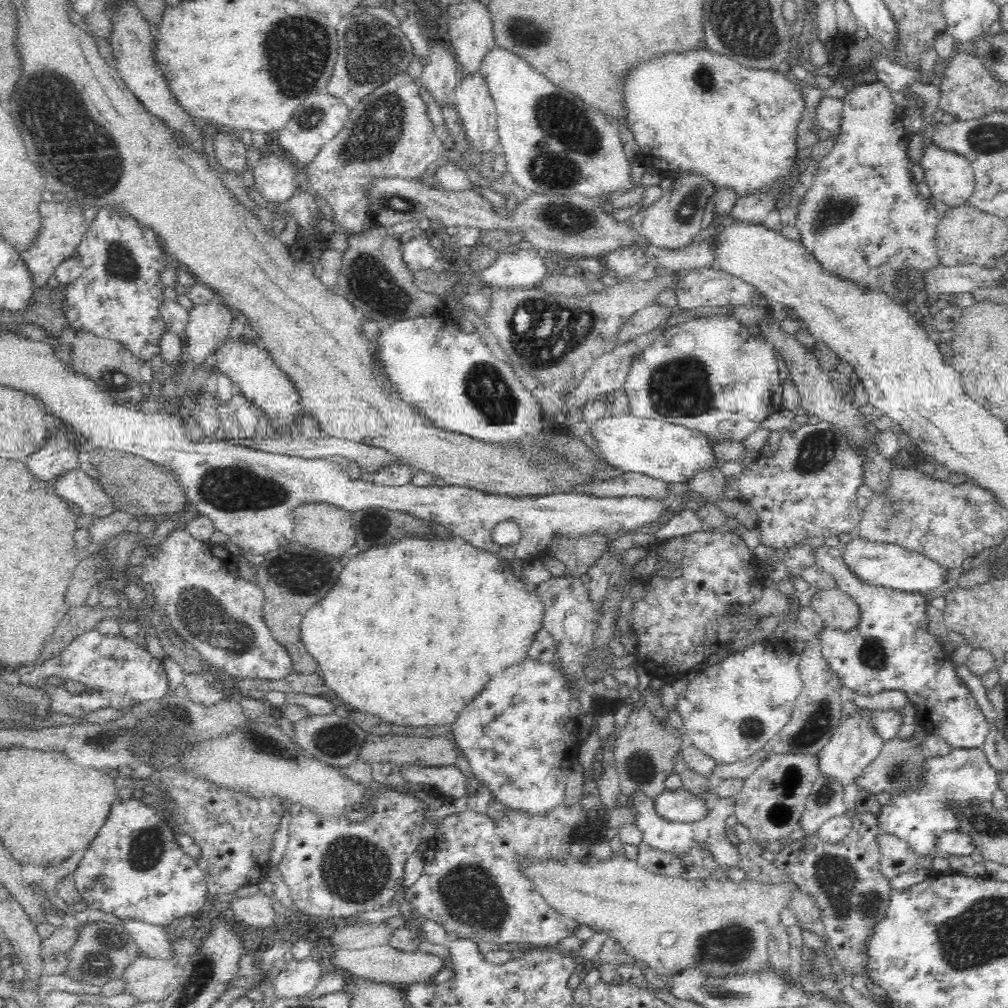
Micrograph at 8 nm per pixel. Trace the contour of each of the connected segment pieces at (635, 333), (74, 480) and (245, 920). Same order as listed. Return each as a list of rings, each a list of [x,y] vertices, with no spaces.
[[[659,302],[647,306],[638,312],[635,312],[630,320],[627,320],[618,331],[618,340],[620,344],[625,344],[631,339],[648,334],[651,330],[668,321],[672,312],[676,308],[659,305]]]
[[[79,467],[66,472],[63,476],[57,477],[54,482],[55,493],[72,504],[82,516],[99,516],[104,517],[115,512],[115,508],[112,504],[112,499],[105,494],[103,488],[99,485],[96,479],[92,479],[84,470]]]
[[[262,892],[251,897],[234,898],[230,908],[234,910],[236,922],[247,930],[259,931],[274,924],[276,914],[272,900]]]

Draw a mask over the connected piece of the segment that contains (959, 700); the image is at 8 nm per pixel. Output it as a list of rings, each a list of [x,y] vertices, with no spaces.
[[[821,545],[815,548],[815,555],[817,560],[817,565],[822,569],[826,570],[835,580],[836,588],[842,590],[845,594],[848,594],[856,604],[860,607],[861,610],[861,619],[857,624],[856,628],[853,628],[849,631],[838,632],[835,630],[829,633],[829,628],[826,626],[823,628],[821,635],[822,641],[822,654],[825,656],[825,659],[829,662],[829,665],[832,667],[832,670],[840,677],[840,680],[843,682],[844,686],[850,688],[850,690],[854,690],[861,695],[876,695],[884,692],[884,690],[901,690],[906,696],[907,700],[913,704],[916,712],[916,721],[918,723],[922,723],[924,727],[924,731],[929,734],[936,734],[942,737],[943,740],[946,740],[946,743],[950,744],[951,748],[980,748],[983,746],[987,735],[990,730],[990,723],[986,720],[984,713],[980,711],[980,707],[978,706],[977,700],[974,698],[974,695],[970,692],[970,689],[965,685],[965,683],[961,680],[961,678],[957,675],[957,670],[955,669],[955,664],[952,662],[951,656],[947,656],[944,651],[940,650],[938,645],[938,639],[932,639],[928,628],[928,619],[926,618],[926,604],[925,604],[925,596],[916,594],[916,593],[908,593],[906,591],[898,591],[894,588],[885,588],[877,585],[870,585],[870,583],[866,583],[861,578],[858,578],[850,567],[846,564],[844,560],[843,553],[836,547],[828,547],[827,545]]]

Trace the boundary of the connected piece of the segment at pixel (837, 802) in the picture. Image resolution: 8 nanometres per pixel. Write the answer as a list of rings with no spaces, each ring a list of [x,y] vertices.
[[[819,773],[806,799],[805,811],[801,818],[803,832],[808,835],[817,833],[818,828],[830,818],[846,814],[844,793],[845,786],[841,780]]]

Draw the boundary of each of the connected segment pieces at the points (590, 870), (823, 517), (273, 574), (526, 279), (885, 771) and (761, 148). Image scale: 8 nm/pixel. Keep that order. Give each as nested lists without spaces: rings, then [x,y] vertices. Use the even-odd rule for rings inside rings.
[[[618,852],[606,861],[589,856],[583,863],[578,857],[572,857],[566,864],[550,859],[526,865],[524,860],[521,870],[532,879],[550,906],[580,922],[582,930],[592,929],[600,936],[616,940],[627,954],[634,956],[639,964],[644,961],[645,967],[661,978],[688,968],[700,968],[712,977],[746,975],[766,969],[772,929],[780,923],[780,912],[794,907],[793,896],[800,890],[794,882],[760,882],[748,878],[742,882],[730,878],[692,880],[657,875]]]
[[[821,421],[806,423],[798,430],[770,432],[765,446],[757,453],[756,462],[744,469],[738,478],[725,478],[723,496],[728,500],[750,502],[760,523],[760,544],[784,550],[810,537],[831,537],[854,534],[861,520],[862,510],[857,505],[857,493],[863,484],[864,458],[848,443],[838,426]]]
[[[294,542],[294,550],[290,550],[290,546],[280,546],[278,550],[266,554],[262,566],[256,572],[258,576],[254,577],[254,582],[265,595],[265,623],[272,636],[290,653],[296,673],[310,674],[319,670],[318,661],[308,652],[301,638],[301,622],[308,608],[326,596],[330,586],[336,582],[340,570],[342,564],[338,564],[336,558],[326,556],[322,552],[314,552],[311,548]]]
[[[530,248],[528,250],[520,249],[519,252],[505,254],[500,253],[498,259],[494,261],[492,266],[478,271],[482,282],[493,286],[493,288],[510,288],[510,287],[529,287],[537,284],[546,278],[550,270],[544,265],[544,254],[538,250]]]
[[[915,736],[903,737],[888,740],[883,744],[880,754],[863,770],[856,779],[860,788],[865,788],[868,792],[878,794],[878,792],[909,793],[919,791],[925,783],[925,762],[928,758],[928,751],[923,744],[925,739],[916,739]]]
[[[692,50],[692,52],[670,52],[664,54],[660,58],[652,58],[648,62],[638,64],[636,68],[632,68],[632,72],[626,78],[624,84],[624,108],[626,108],[626,122],[628,128],[634,135],[634,140],[638,145],[637,161],[644,166],[666,167],[669,172],[678,172],[685,170],[686,172],[699,172],[709,178],[718,188],[731,188],[737,192],[738,196],[752,194],[760,188],[768,188],[768,186],[776,186],[778,182],[782,182],[782,178],[786,178],[790,172],[796,168],[796,158],[801,151],[796,146],[796,128],[800,122],[801,115],[805,112],[804,97],[800,95],[798,89],[798,81],[790,74],[780,73],[774,68],[768,70],[756,70],[746,68],[735,60],[730,60],[728,56],[710,52],[710,50]]]

